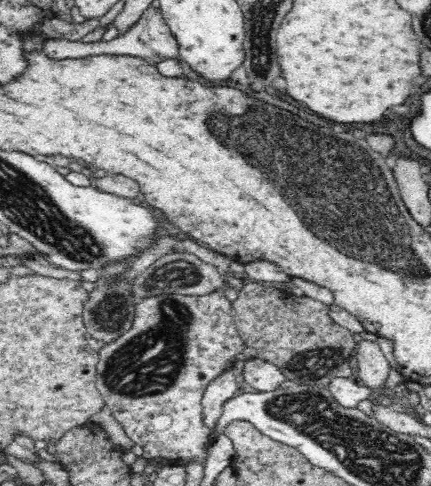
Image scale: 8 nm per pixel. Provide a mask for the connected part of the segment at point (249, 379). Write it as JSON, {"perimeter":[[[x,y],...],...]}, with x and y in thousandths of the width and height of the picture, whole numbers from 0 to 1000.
{"perimeter":[[[596,735],[566,743],[561,770],[571,790],[603,807],[645,802],[666,782],[643,749]]]}

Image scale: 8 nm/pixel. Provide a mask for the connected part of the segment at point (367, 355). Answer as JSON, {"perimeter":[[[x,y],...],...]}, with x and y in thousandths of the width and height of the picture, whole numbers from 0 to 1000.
{"perimeter":[[[831,700],[824,718],[833,780],[845,792],[865,798],[868,809],[889,802],[889,790],[905,765],[907,749],[872,702]]]}

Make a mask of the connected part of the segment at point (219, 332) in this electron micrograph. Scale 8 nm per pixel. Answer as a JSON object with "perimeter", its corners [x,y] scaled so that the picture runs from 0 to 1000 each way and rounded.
{"perimeter":[[[501,595],[473,607],[385,601],[339,609],[311,632],[306,673],[269,700],[246,706],[227,724],[220,772],[230,809],[297,901],[332,922],[336,944],[422,955],[476,949],[497,889],[476,866],[471,807],[483,786],[524,763],[571,716],[536,650],[536,621],[520,611],[515,597]]]}

